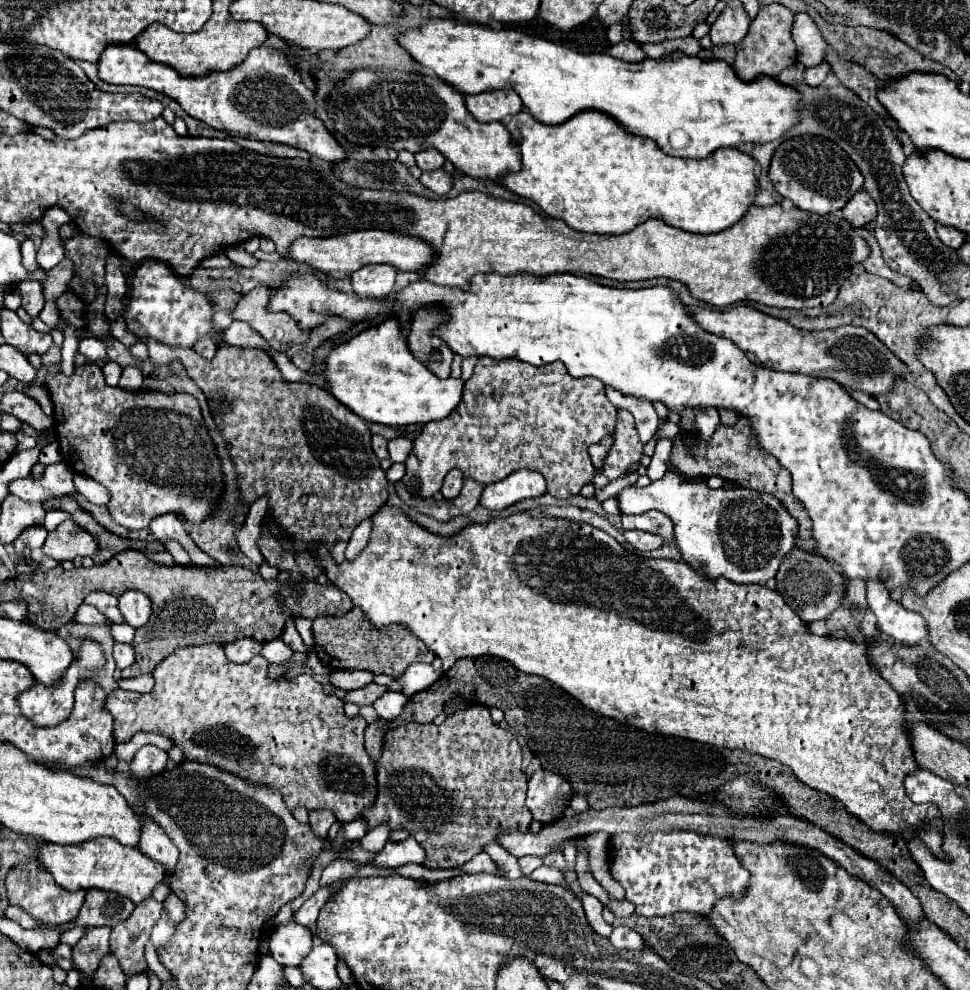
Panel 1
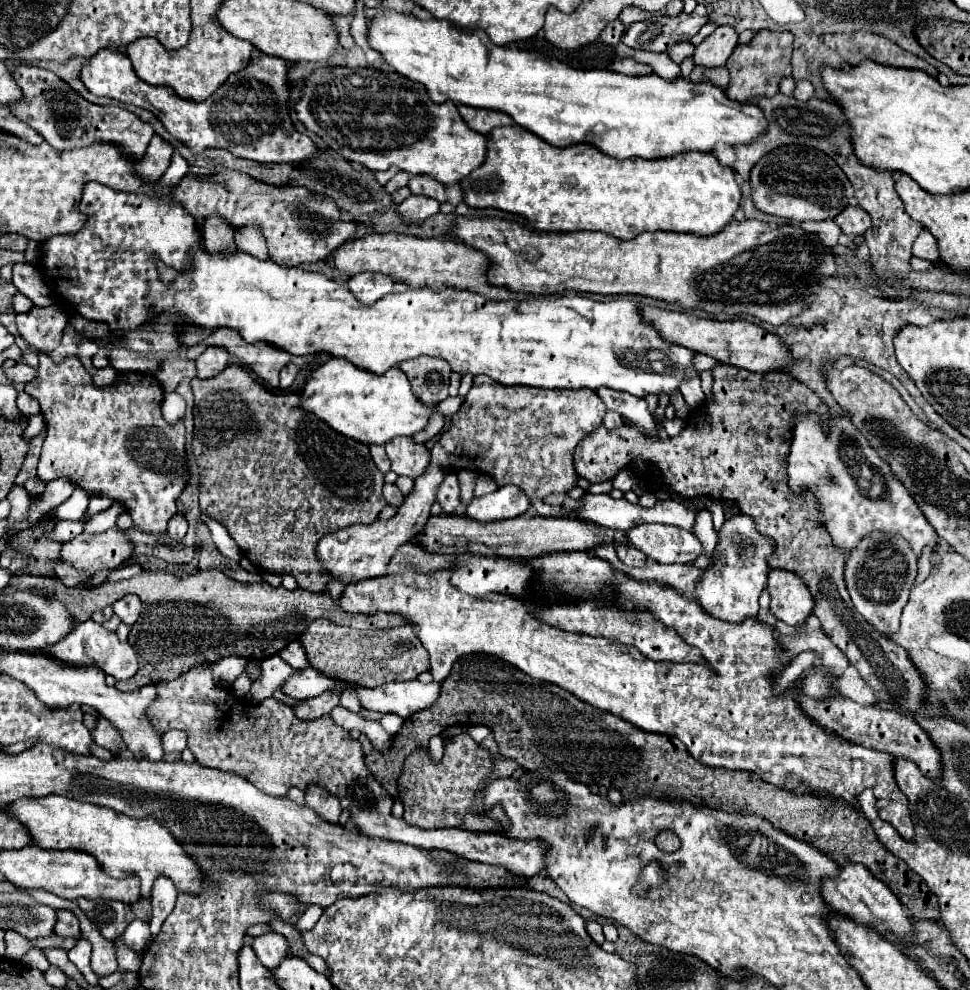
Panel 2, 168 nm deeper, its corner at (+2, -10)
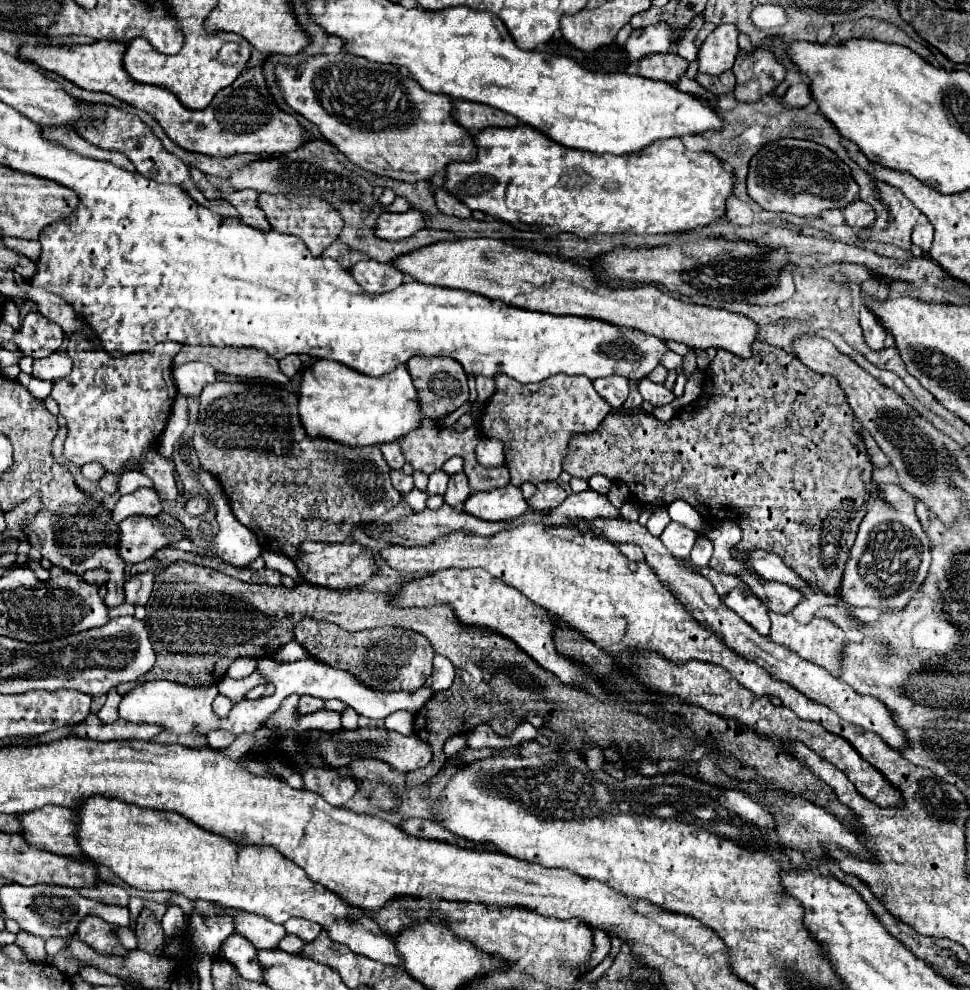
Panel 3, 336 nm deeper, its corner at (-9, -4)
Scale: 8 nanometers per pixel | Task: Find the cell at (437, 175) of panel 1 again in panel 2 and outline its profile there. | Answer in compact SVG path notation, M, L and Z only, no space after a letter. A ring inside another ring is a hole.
M412 194L398 206L398 212L402 214L404 222L424 222L438 210L440 210L440 202L434 198L422 196L422 194L418 194L418 196Z

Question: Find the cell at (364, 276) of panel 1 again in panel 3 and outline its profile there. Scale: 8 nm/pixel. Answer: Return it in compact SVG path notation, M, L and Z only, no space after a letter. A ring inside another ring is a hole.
M361 260L353 264L349 272L365 292L391 292L403 282L401 270L377 260Z

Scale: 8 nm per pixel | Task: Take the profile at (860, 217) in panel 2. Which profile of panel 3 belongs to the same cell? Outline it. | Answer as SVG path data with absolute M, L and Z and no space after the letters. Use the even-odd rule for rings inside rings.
M855 200L853 204L845 206L841 212L843 212L845 224L849 224L851 228L865 228L875 222L873 208L869 204L865 204L863 200Z

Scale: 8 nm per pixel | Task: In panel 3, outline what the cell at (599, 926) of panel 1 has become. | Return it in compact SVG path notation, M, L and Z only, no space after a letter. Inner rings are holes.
M595 930L593 934L593 952L591 952L591 960L587 962L587 970L593 970L597 964L601 964L605 960L605 956L609 954L609 948L611 948L611 938L607 932L603 930Z

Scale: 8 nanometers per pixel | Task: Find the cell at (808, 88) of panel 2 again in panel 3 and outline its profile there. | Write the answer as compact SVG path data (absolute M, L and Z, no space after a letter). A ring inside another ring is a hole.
M799 82L795 86L789 86L789 90L785 92L785 96L781 98L781 104L787 108L803 108L811 104L811 94L805 82Z

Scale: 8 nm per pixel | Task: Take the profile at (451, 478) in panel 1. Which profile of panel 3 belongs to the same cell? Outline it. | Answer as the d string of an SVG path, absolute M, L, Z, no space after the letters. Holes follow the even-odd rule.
M457 472L453 476L449 476L449 484L447 484L447 492L445 492L445 502L449 506L457 506L463 504L467 500L467 496L471 494L471 488L467 484L467 476L463 472Z

